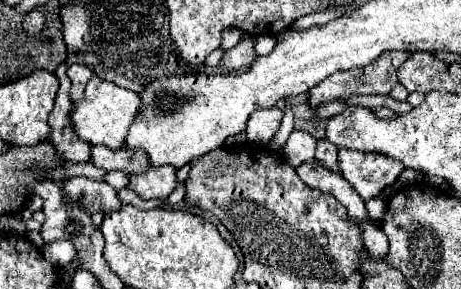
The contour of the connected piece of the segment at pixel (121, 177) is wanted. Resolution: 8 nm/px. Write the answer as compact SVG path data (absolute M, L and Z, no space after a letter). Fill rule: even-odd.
M108 172L104 178L114 188L128 188L128 174L126 172Z

